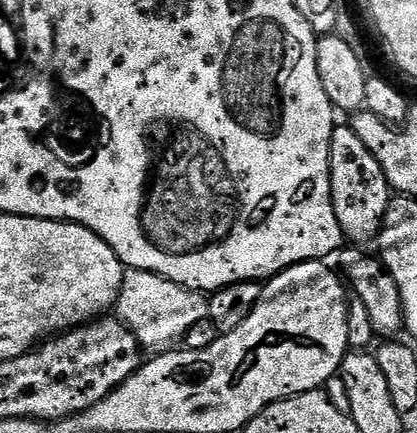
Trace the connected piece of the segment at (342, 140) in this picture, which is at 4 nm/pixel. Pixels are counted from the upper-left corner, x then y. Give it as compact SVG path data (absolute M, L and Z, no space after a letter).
M336 125L333 136L331 137L331 147L329 148L329 168L331 169L331 203L333 212L343 229L344 239L353 241L355 244L367 244L370 240L378 239L379 231L383 229L383 217L387 211L387 205L391 203L393 191L385 180L385 172L381 172L381 164L377 164L377 156L361 144L357 132L351 130L350 125Z

